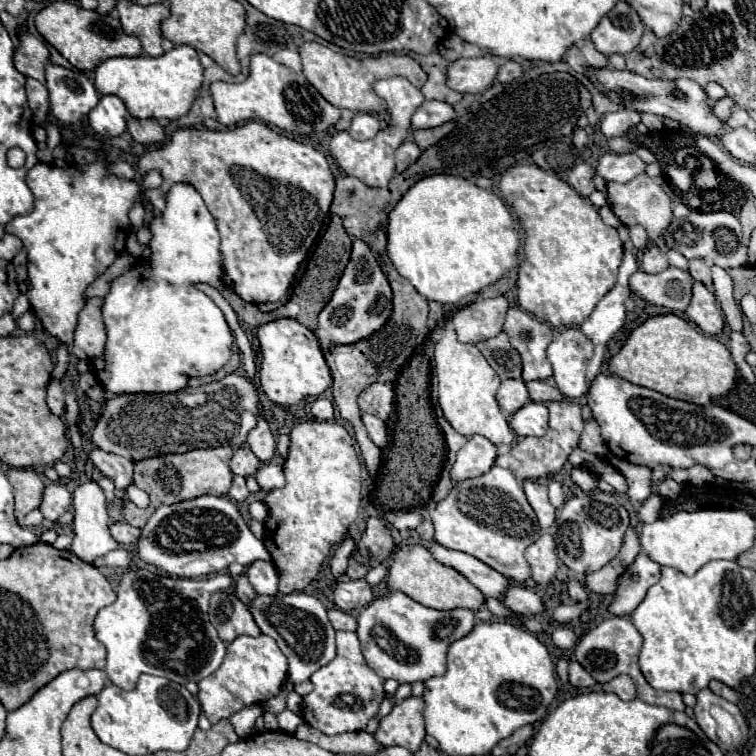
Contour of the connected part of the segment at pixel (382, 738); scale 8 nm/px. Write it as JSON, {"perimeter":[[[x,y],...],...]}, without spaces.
{"perimeter":[[[407,697],[397,703],[389,715],[381,717],[377,731],[373,733],[375,741],[383,747],[401,745],[415,753],[425,739],[425,721],[423,721],[425,703],[421,697]]]}

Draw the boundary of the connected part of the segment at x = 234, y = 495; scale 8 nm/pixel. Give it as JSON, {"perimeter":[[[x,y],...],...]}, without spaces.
{"perimeter":[[[233,477],[233,485],[231,485],[231,489],[229,489],[229,493],[227,493],[233,501],[245,501],[247,497],[249,497],[249,491],[247,491],[247,487],[245,487],[245,479],[243,477]]]}

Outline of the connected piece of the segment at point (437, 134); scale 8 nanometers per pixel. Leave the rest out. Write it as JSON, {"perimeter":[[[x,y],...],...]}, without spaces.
{"perimeter":[[[449,121],[449,123],[443,123],[443,125],[439,125],[439,127],[433,127],[433,129],[413,131],[413,141],[417,143],[419,149],[427,149],[427,147],[431,147],[433,143],[441,141],[453,127],[455,127],[453,121]]]}

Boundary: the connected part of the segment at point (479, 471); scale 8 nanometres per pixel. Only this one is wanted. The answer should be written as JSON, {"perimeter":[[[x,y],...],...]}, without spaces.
{"perimeter":[[[473,435],[459,449],[457,459],[451,467],[451,479],[463,481],[471,477],[481,477],[485,471],[493,467],[495,457],[497,457],[497,447],[489,443],[489,439],[481,435]]]}

